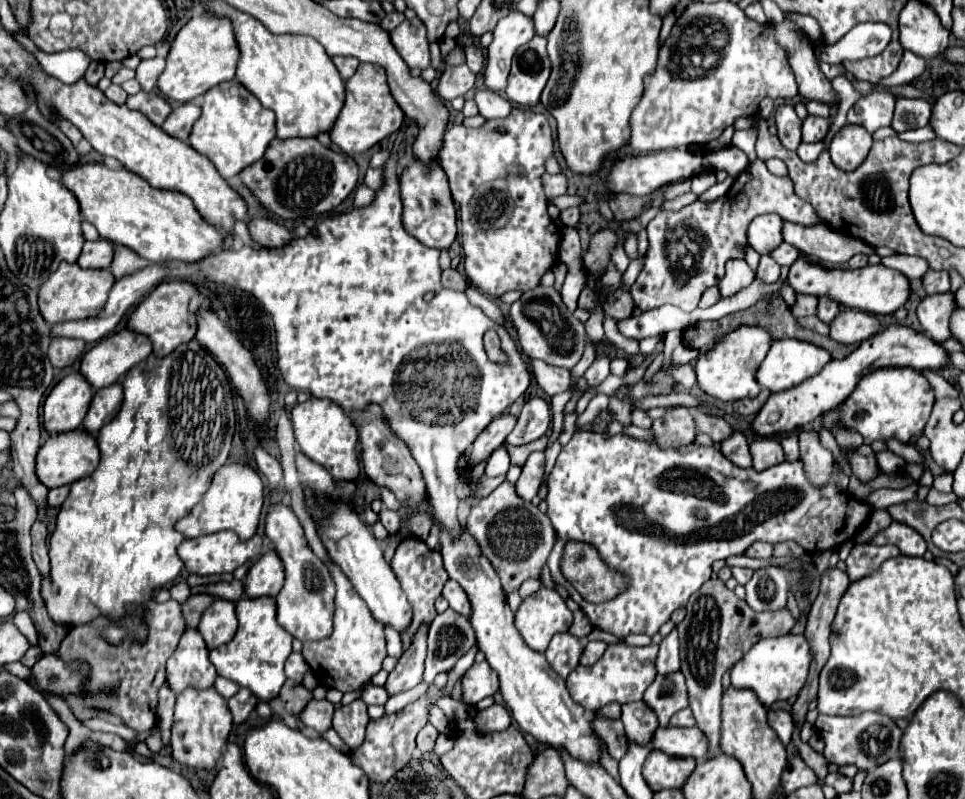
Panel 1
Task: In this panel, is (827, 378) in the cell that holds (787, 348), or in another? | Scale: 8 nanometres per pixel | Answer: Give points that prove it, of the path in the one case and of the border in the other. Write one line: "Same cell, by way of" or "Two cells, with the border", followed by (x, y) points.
Two cells, with the border (772, 393), (781, 393), (783, 390), (790, 390), (795, 386), (801, 385), (804, 381), (808, 381), (809, 378), (819, 374), (832, 359)

